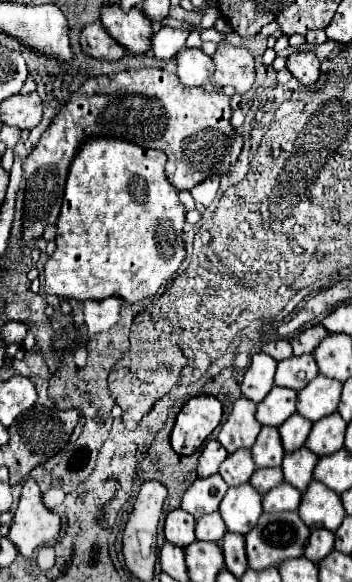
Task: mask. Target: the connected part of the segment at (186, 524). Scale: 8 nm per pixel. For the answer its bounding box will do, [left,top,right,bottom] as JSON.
[166,510,196,548]

